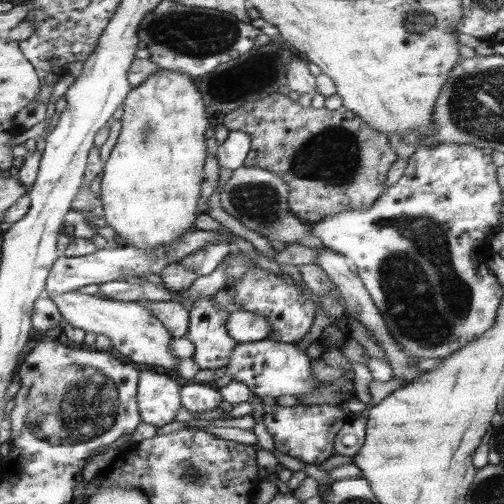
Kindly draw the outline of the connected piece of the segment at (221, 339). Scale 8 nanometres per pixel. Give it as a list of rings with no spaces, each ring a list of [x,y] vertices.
[[[213,298],[192,300],[186,337],[194,343],[195,353],[192,359],[202,370],[227,366],[230,355],[238,347],[240,342],[227,328],[230,316],[231,312],[214,305]]]

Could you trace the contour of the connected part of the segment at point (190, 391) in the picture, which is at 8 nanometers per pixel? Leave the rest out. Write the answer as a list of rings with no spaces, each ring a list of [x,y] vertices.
[[[187,382],[185,387],[182,387],[182,408],[186,408],[192,414],[196,412],[208,412],[214,410],[223,404],[223,396],[218,392],[218,389],[213,384],[206,384],[204,382],[195,383]]]

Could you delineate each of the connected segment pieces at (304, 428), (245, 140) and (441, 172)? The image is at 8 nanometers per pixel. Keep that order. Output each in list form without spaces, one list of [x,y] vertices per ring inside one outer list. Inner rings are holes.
[[[302,404],[292,406],[265,405],[262,422],[268,433],[273,436],[276,449],[292,458],[298,458],[305,463],[320,464],[335,452],[333,447],[334,437],[340,428],[354,416],[344,414],[336,405],[311,405]]]
[[[230,131],[228,138],[218,148],[218,163],[224,169],[233,172],[244,167],[245,161],[249,158],[251,150],[251,139],[249,133]]]
[[[436,144],[436,147],[420,147],[417,146],[416,152],[408,159],[408,167],[405,174],[396,185],[386,188],[374,205],[366,210],[360,211],[344,211],[336,215],[328,215],[326,219],[318,221],[318,223],[310,223],[311,234],[320,238],[322,245],[340,255],[344,255],[351,264],[357,265],[357,274],[362,280],[362,284],[372,300],[376,303],[378,310],[383,314],[388,330],[392,336],[412,355],[418,358],[445,358],[453,352],[461,350],[465,344],[473,342],[486,332],[489,332],[495,322],[499,306],[502,303],[502,286],[498,283],[496,276],[490,274],[486,262],[490,260],[488,256],[492,256],[495,252],[490,250],[490,246],[486,244],[486,238],[490,234],[495,234],[496,224],[498,224],[498,216],[500,216],[500,204],[502,204],[502,190],[500,184],[494,176],[494,164],[492,158],[482,154],[480,148],[470,144]]]

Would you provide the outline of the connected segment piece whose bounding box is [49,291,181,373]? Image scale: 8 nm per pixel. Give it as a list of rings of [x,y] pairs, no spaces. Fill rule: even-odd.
[[[78,291],[49,297],[56,303],[64,318],[64,323],[81,328],[86,332],[106,335],[112,341],[112,348],[116,352],[120,352],[122,356],[128,356],[130,362],[164,368],[169,373],[178,372],[177,366],[181,358],[172,354],[172,350],[170,350],[173,335],[162,320],[154,315],[150,308],[146,308],[144,303],[110,300],[108,297],[98,295],[87,296]]]

